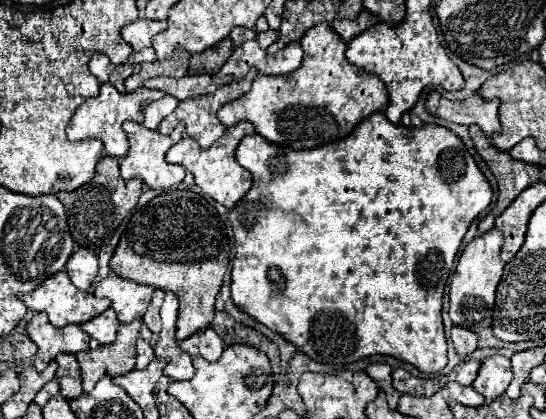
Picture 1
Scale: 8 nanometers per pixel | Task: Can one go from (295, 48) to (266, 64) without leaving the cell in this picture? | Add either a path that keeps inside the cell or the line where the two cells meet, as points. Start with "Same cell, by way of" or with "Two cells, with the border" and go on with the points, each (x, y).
Same cell, by way of (287, 64)

